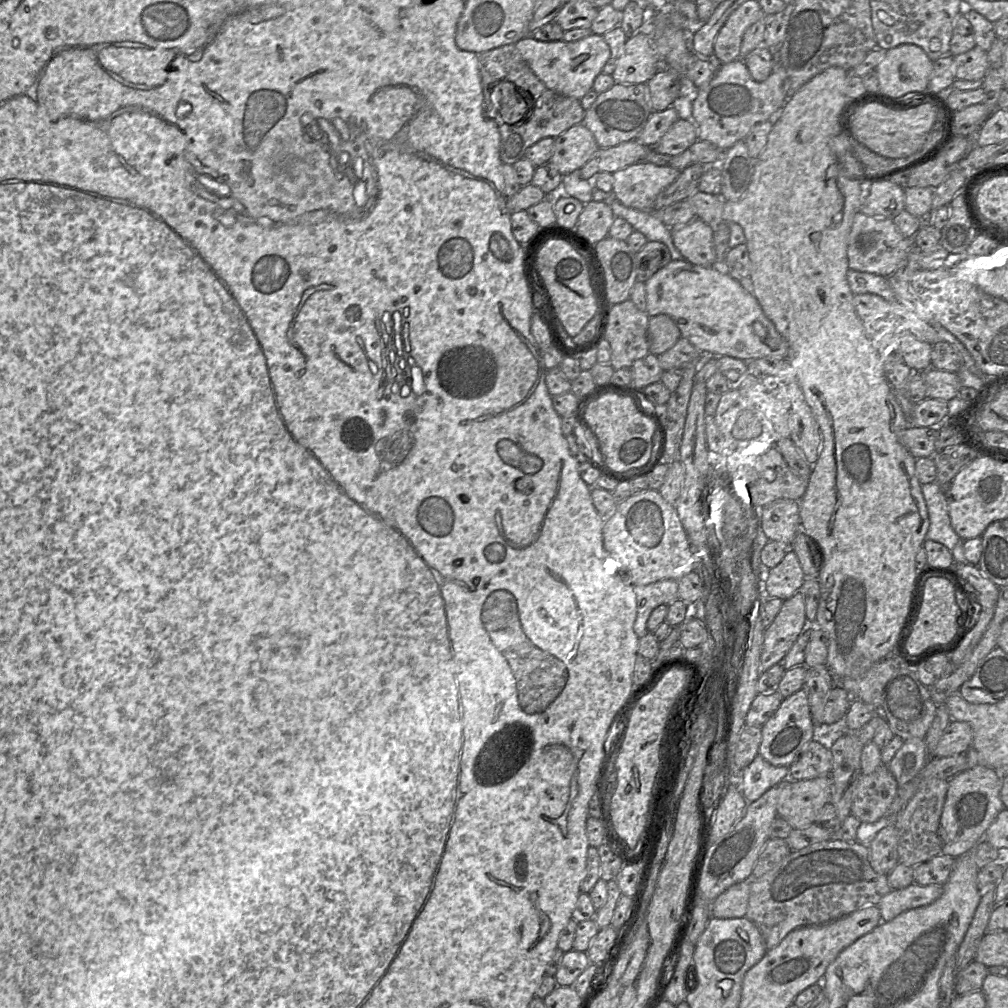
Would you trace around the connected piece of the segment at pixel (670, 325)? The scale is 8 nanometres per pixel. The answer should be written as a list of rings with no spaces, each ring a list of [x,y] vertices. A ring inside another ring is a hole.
[[[667,314],[649,318],[647,339],[651,354],[661,355],[673,347],[681,337],[677,324]]]

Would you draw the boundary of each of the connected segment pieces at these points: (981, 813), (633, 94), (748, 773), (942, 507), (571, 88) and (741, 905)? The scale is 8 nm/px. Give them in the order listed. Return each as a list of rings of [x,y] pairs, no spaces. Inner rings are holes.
[[[984,766],[967,769],[949,780],[939,824],[939,835],[943,842],[941,854],[958,858],[983,839],[985,831],[1005,809],[1000,798],[1001,788],[1002,776],[999,771]]]
[[[647,83],[614,84],[610,89],[598,94],[593,104],[585,110],[584,118],[579,124],[591,131],[599,148],[608,148],[635,140],[651,113]]]
[[[759,754],[739,773],[739,786],[747,802],[756,801],[767,790],[789,778],[789,767],[773,766]]]
[[[934,481],[923,484],[921,490],[929,517],[926,539],[943,544],[952,551],[961,538],[952,528],[944,489]]]
[[[594,33],[572,42],[564,40],[545,42],[527,35],[515,45],[531,70],[548,89],[578,100],[592,89],[595,78],[602,72],[610,57],[610,47],[604,37]]]
[[[749,880],[733,884],[711,903],[711,917],[730,919],[746,916],[749,895]]]

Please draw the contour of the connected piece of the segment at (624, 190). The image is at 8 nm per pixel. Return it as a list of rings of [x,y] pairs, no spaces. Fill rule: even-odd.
[[[640,161],[613,173],[612,192],[624,206],[650,213],[655,199],[672,184],[680,171],[671,166],[657,166]]]

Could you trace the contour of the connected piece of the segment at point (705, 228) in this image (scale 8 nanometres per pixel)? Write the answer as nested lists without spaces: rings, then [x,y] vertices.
[[[695,218],[683,226],[671,229],[674,245],[686,261],[703,267],[722,267],[715,265],[712,225]]]

